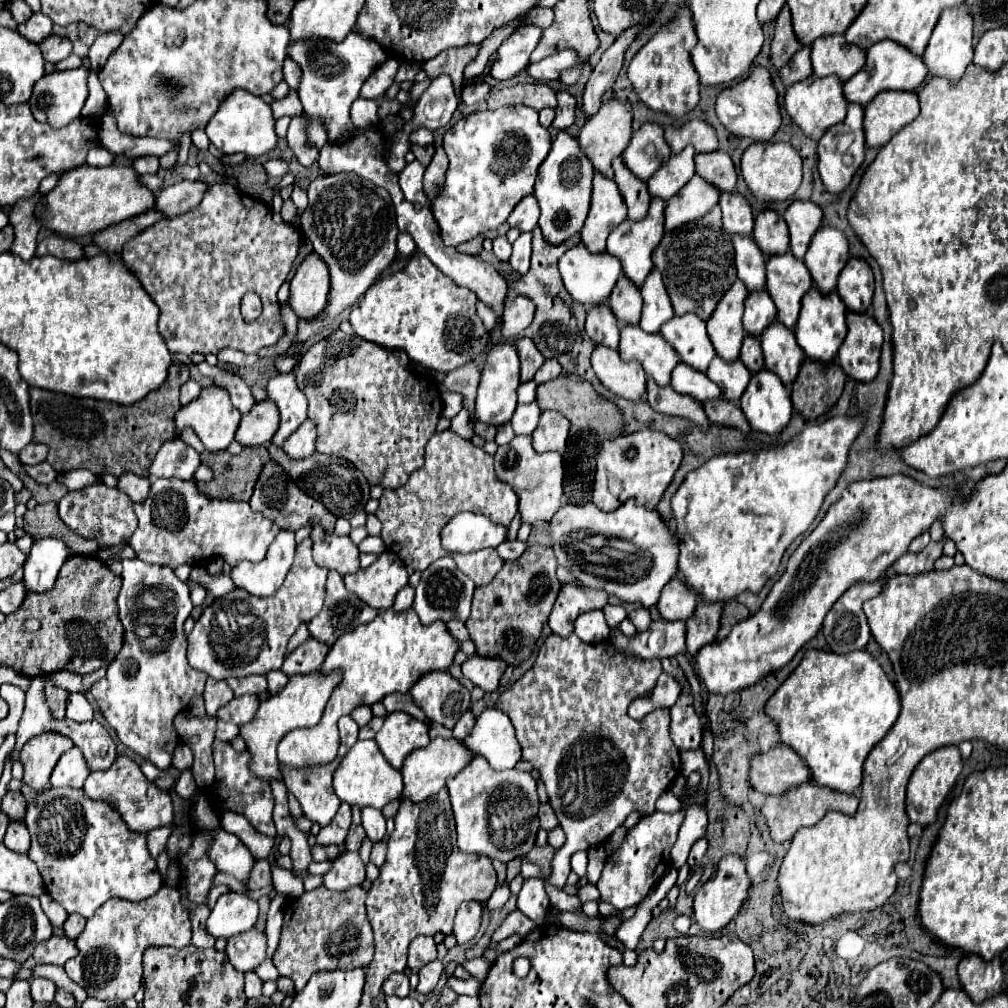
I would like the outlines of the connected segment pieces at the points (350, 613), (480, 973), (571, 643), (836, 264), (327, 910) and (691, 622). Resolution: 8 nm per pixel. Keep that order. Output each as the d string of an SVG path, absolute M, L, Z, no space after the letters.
M329 571L325 605L321 613L309 621L309 633L317 641L333 645L341 635L353 631L357 625L371 621L375 615L375 609L345 589L343 577L337 571Z
M475 957L475 959L469 959L469 961L465 961L463 963L465 965L465 969L475 979L479 979L479 981L483 981L485 977L487 977L487 973L489 973L489 969L491 969L491 961L487 961L485 957Z
M575 633L569 637L549 635L543 641L531 669L495 701L495 707L509 715L517 731L517 739L523 747L523 761L531 761L535 769L541 771L549 803L567 835L565 845L557 849L553 857L553 873L549 875L549 881L555 887L565 885L571 871L569 859L575 851L603 843L633 811L651 815L655 811L655 801L669 789L681 769L679 749L669 737L671 711L655 709L641 721L633 721L627 715L627 707L633 699L653 691L661 671L659 659L645 661L639 657L623 657L623 653L613 649L611 641L585 645L585 641L581 641Z
M823 225L813 237L805 263L811 271L813 285L823 293L831 293L837 287L837 277L849 259L849 243L841 229Z
M319 887L287 903L281 941L271 961L279 975L293 979L295 991L301 991L319 969L355 969L371 963L375 945L365 911L365 897L367 891L363 887L353 887L343 893Z
M715 602L697 605L697 611L687 619L687 647L691 655L697 655L699 649L715 639L720 627L723 603Z

